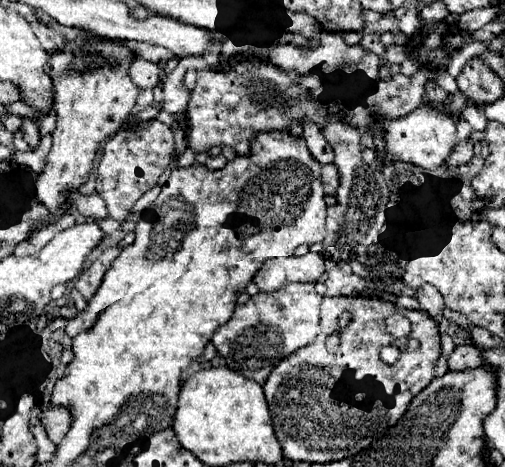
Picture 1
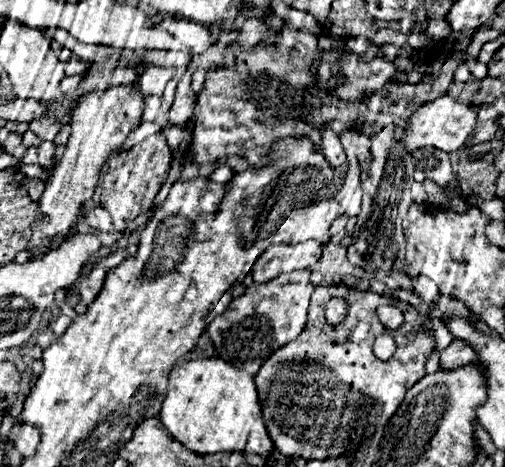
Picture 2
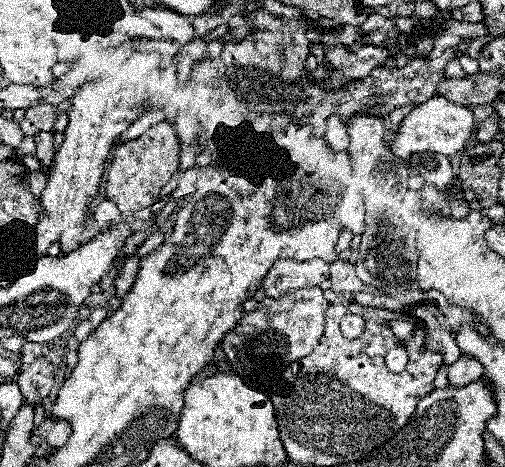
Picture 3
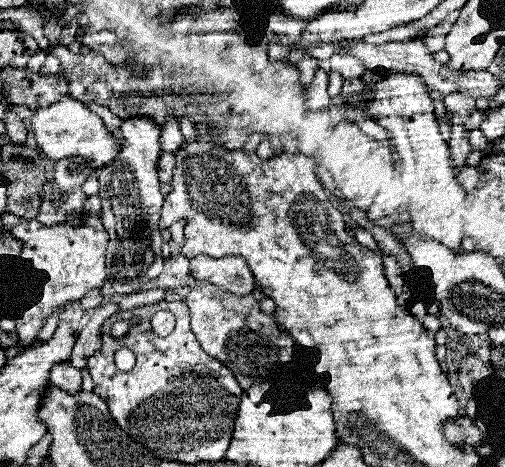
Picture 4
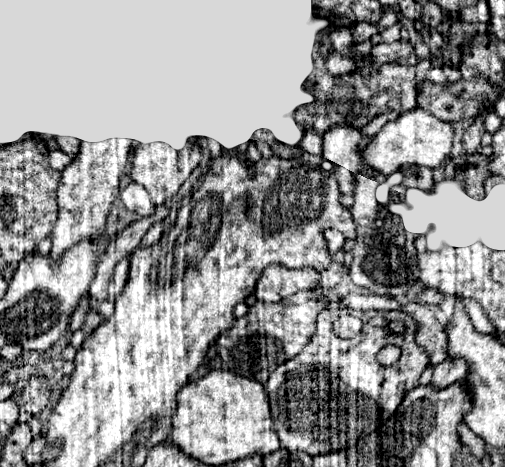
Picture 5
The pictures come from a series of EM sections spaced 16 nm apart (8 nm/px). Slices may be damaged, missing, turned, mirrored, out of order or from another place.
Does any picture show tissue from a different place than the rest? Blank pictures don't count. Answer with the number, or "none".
none

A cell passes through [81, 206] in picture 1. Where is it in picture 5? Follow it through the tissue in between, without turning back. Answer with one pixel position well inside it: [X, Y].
[136, 198]

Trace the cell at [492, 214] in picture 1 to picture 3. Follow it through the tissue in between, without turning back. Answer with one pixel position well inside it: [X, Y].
[498, 213]

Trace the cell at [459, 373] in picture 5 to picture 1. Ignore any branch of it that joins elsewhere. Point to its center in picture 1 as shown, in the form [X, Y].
[464, 358]

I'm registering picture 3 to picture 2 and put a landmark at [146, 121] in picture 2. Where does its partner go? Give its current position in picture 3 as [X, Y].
[151, 110]

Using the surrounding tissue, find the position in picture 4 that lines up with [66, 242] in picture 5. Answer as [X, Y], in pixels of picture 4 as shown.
[447, 243]

